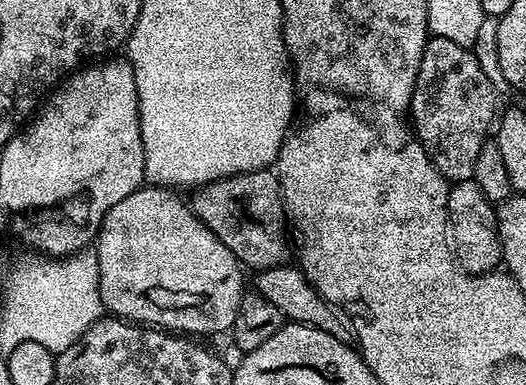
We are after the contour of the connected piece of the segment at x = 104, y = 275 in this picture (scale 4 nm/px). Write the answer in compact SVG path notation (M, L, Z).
M141 186L138 190L134 190L134 194L126 194L126 198L122 198L122 202L118 202L118 206L110 206L110 210L105 214L104 221L100 224L99 233L94 241L94 249L96 248L94 265L96 271L100 273L100 297L105 309L111 315L137 326L155 326L160 330L167 330L173 334L187 334L192 338L212 336L215 332L227 333L236 321L236 315L240 309L240 299L246 294L243 276L245 273L242 271L242 265L236 259L234 253L192 213L191 207L185 201L183 204L176 196L179 195L171 188Z

